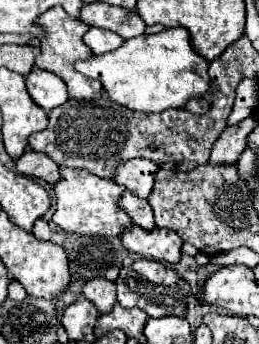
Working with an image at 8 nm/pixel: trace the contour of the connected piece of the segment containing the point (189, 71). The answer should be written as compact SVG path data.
M183 28L163 30L153 36L137 36L113 52L75 62L75 70L87 78L99 80L113 102L141 112L185 108L191 98L203 98L211 88L207 68L209 62L195 52L191 34Z

